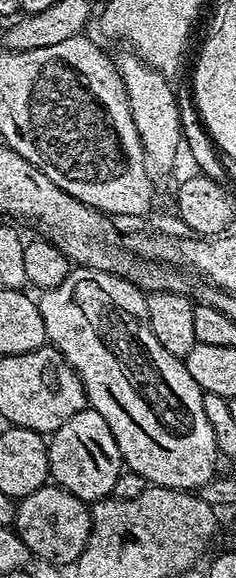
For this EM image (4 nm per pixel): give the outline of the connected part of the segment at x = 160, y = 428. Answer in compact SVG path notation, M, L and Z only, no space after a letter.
M77 266L56 288L45 290L38 299L42 321L46 325L48 343L57 347L82 381L88 407L102 413L118 449L123 466L138 473L154 487L195 492L217 478L218 452L214 429L206 421L205 392L190 377L184 360L166 353L162 344L150 333L146 317L146 295L131 279Z

